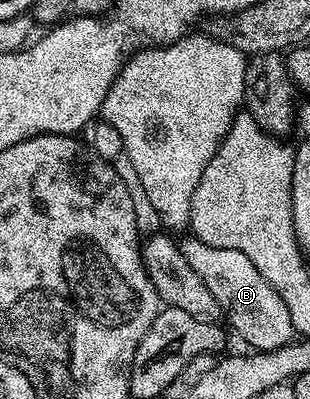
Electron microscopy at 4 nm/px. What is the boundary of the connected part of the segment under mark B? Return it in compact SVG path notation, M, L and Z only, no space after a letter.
M181 238L178 243L182 257L190 261L190 269L194 269L194 273L198 273L202 281L206 281L206 289L214 293L223 318L225 320L228 318L227 326L229 328L232 326L249 343L252 351L277 351L282 345L293 342L294 332L290 321L290 309L286 309L286 301L282 301L282 297L274 293L274 285L270 285L270 281L266 281L266 277L262 277L262 273L254 269L254 261L250 261L246 253L238 253L238 249L218 249L214 245L206 245L201 239L187 238L184 240Z

